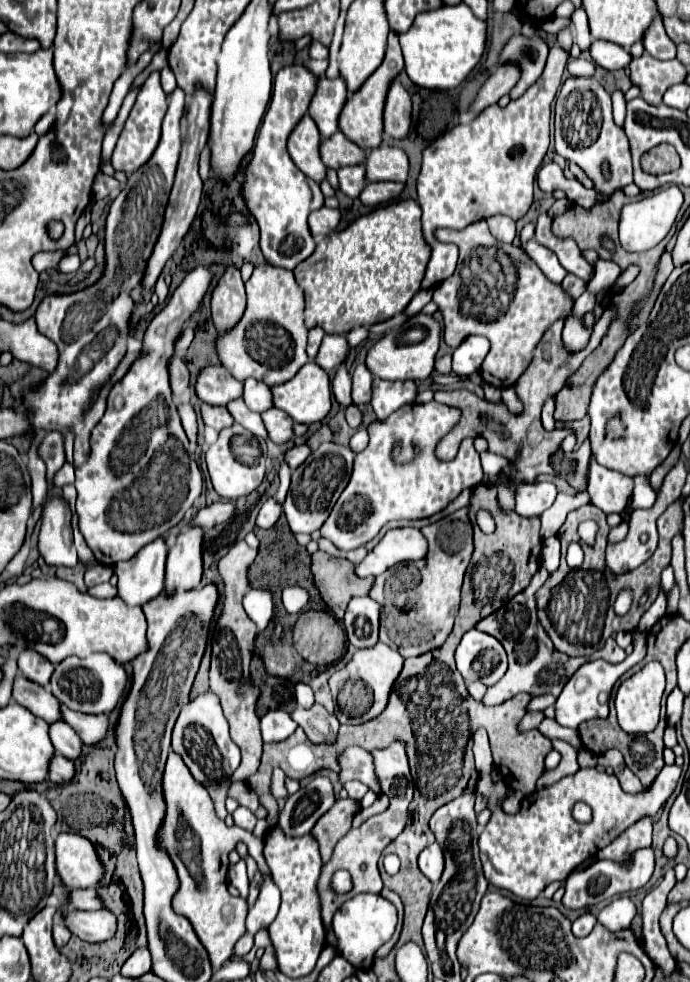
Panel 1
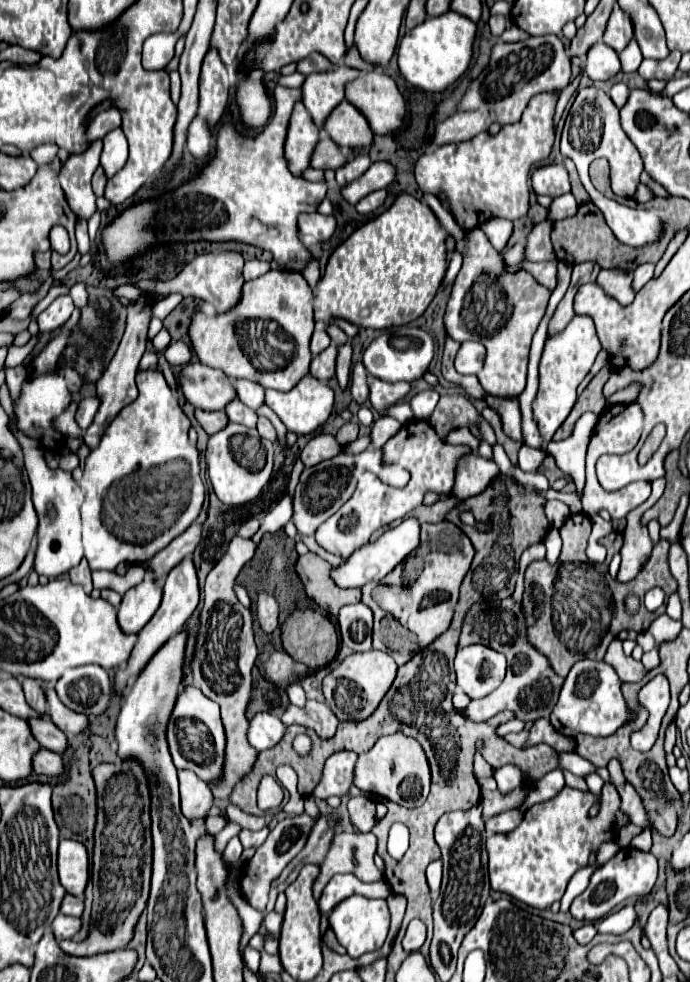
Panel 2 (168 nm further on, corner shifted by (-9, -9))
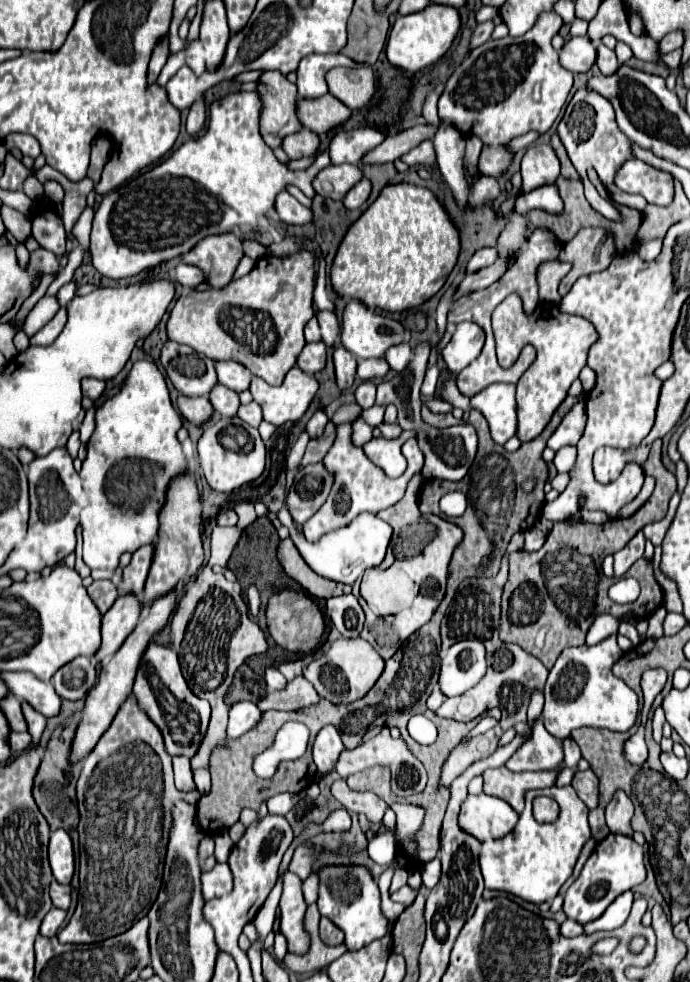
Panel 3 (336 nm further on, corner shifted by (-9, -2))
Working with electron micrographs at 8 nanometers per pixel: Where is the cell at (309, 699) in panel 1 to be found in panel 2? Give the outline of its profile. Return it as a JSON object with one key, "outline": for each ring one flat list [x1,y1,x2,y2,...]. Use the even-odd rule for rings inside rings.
{"outline":[[290,683,286,687,286,693,288,693,288,699,290,699,292,705,300,705,302,707,306,703,306,695,304,695,304,691,302,691,302,687,298,683]]}

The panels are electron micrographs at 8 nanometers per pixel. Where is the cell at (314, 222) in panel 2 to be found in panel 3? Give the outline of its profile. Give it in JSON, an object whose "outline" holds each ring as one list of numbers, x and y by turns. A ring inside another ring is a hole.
{"outline":[[280,192,280,196,276,198,276,212,282,218,282,222,292,224,292,226,304,226,314,220,314,212,310,208,302,206,288,192]]}

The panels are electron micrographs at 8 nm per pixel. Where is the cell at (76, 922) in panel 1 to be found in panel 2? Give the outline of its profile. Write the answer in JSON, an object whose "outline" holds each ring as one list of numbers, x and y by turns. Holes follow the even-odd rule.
{"outline":[[58,915,52,923,52,931,54,937,58,941,62,939,72,939,72,935,76,935,80,929,80,919,78,917,66,917,66,915]]}

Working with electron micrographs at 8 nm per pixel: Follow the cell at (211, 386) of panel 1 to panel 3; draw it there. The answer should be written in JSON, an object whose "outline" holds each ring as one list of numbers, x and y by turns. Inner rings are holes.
{"outline":[[168,342,160,360,174,388,184,396,208,396,218,384,214,362,188,346]]}

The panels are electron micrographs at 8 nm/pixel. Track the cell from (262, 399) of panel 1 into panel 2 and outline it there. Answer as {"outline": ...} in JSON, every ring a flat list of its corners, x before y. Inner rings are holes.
{"outline":[[236,379,234,387,236,397,250,409,258,409,264,403,264,387,260,387,258,383,252,383,248,379]]}

